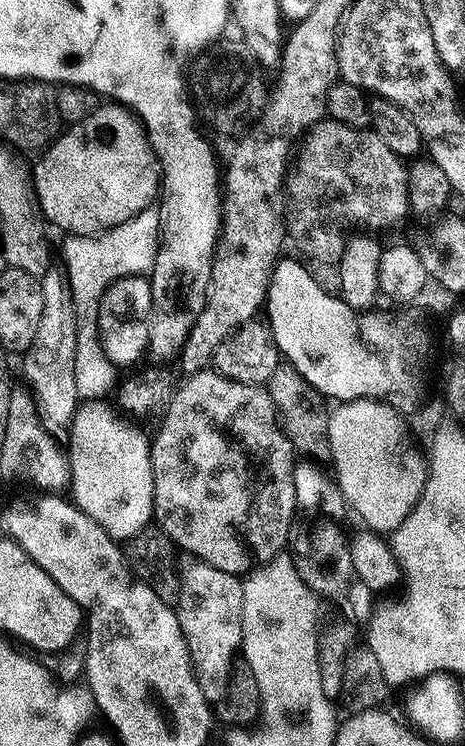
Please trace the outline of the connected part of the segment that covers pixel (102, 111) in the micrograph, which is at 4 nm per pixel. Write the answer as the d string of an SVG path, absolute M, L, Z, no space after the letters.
M115 102L101 103L90 118L82 118L82 122L65 127L43 149L42 155L44 157L30 168L32 187L45 221L49 225L57 224L64 234L95 236L107 228L133 220L142 210L153 207L162 188L162 173L156 153L152 151L139 116Z

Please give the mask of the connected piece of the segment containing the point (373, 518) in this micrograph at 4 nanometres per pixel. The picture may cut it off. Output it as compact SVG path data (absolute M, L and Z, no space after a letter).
M352 399L341 401L338 405L333 407L333 410L329 413L327 436L328 436L328 448L329 459L334 464L334 470L332 469L334 479L340 488L340 492L343 494L345 503L358 514L359 518L364 522L362 523L367 529L379 534L390 534L396 530L396 528L405 520L410 510L416 504L418 498L424 492L425 482L428 480L428 468L427 457L420 454L419 450L412 444L410 438L410 432L405 422L407 420L403 413L397 411L396 408L389 406L384 401L374 399Z

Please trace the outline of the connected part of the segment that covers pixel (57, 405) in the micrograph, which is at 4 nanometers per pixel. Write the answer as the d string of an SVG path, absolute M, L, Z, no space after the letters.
M53 266L48 269L46 275L40 277L42 286L42 319L38 321L38 334L34 334L34 342L28 348L24 360L24 376L28 379L27 387L32 393L37 409L45 427L54 434L59 433L59 428L67 429L72 423L78 407L78 397L74 386L74 354L78 333L76 330L76 311L72 305L72 292L68 289L65 273L59 267Z

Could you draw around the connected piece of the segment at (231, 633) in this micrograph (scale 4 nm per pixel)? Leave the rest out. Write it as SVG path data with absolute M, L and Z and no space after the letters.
M190 555L179 561L178 575L180 595L175 605L176 617L186 638L192 666L196 669L196 681L209 702L223 701L228 695L228 679L232 676L234 661L244 642L244 586L241 577L226 574L226 570L218 570Z

